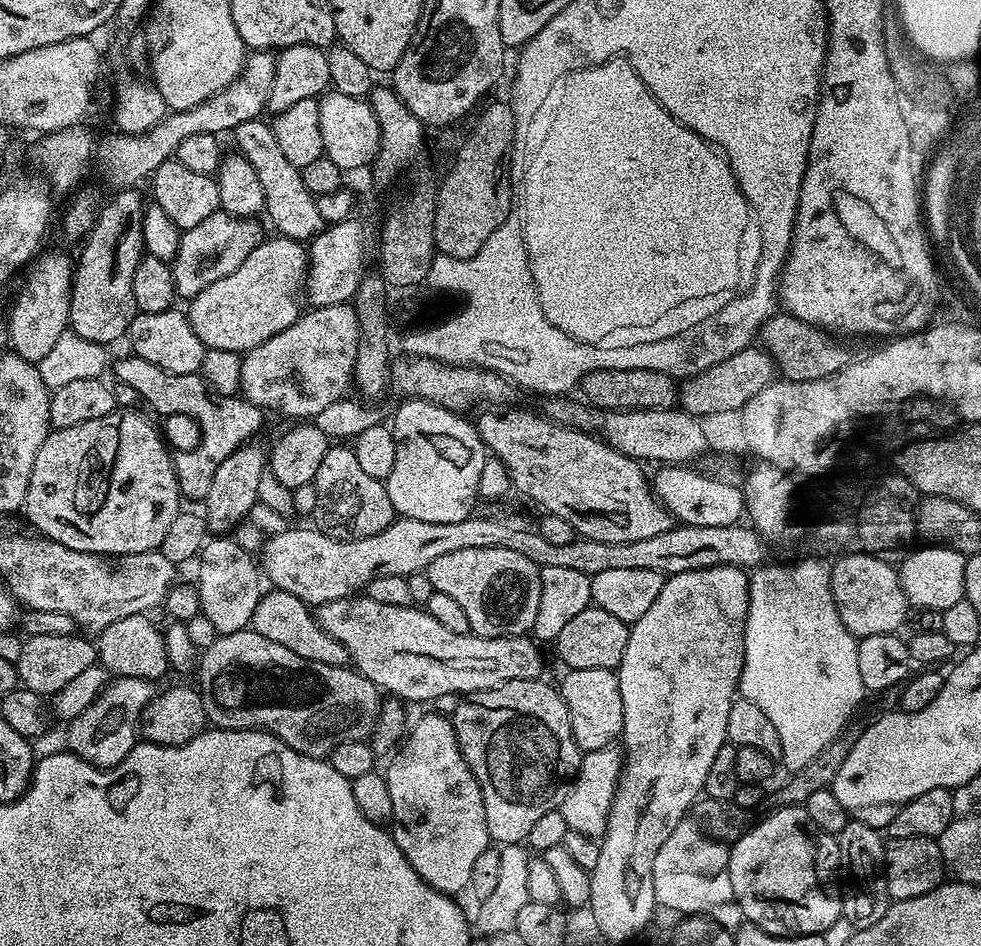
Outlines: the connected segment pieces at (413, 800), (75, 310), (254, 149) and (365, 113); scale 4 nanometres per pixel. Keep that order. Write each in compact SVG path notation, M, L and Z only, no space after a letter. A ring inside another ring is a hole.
M447 715L424 716L407 729L388 764L386 779L394 806L390 831L402 854L434 890L464 892L474 861L490 846L486 810L474 774L460 753L460 743Z
M132 186L121 187L121 192L101 207L92 227L83 241L80 265L77 263L72 277L72 297L69 300L69 325L90 342L112 346L115 340L123 341L128 327L138 315L134 302L134 270L146 254L142 238L142 218L146 207Z
M264 118L242 122L242 126L234 130L235 136L235 151L244 156L250 166L254 166L258 182L262 182L264 212L272 219L275 231L286 238L301 242L311 241L313 236L324 231L326 225L316 205L316 196L306 188L301 169L290 166L290 162L286 162L286 157L282 155L282 150L278 150L271 123L267 119L264 121Z
M334 90L325 92L318 100L318 130L322 134L324 155L341 173L367 169L379 153L379 122L367 99L350 98Z

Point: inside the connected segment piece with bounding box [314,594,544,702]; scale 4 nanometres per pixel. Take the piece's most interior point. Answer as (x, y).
(404, 651)

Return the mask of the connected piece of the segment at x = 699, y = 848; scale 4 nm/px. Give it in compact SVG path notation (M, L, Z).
M685 822L677 826L674 834L662 842L662 848L658 850L652 866L652 878L654 880L654 898L657 909L668 912L680 912L685 916L709 916L722 927L735 930L745 923L742 914L742 906L734 898L734 886L730 883L730 870L728 869L728 848L718 840L711 840L704 836L696 828L695 824Z

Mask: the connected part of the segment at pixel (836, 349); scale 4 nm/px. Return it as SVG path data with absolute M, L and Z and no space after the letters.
M787 314L771 316L762 325L758 333L758 344L778 365L779 375L794 382L830 378L830 374L838 374L838 370L850 363L848 348L844 345L847 343L843 339Z

